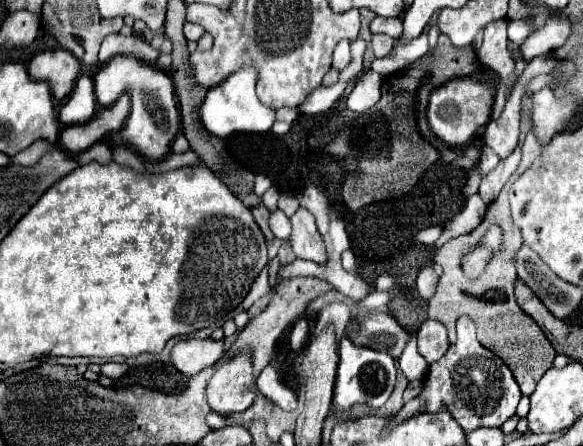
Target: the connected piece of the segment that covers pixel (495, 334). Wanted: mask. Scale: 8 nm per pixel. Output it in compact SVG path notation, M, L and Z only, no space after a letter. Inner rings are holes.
M504 187L502 193L498 195L498 199L488 207L482 223L472 233L450 239L446 245L442 245L438 249L434 261L438 261L442 265L444 275L440 277L438 289L436 289L434 297L430 299L428 317L440 321L448 329L450 343L454 343L456 341L456 321L462 315L468 315L476 325L478 341L486 349L496 353L512 369L512 375L516 377L522 395L530 395L534 391L538 379L552 367L556 351L548 343L546 335L536 325L536 321L532 321L532 317L528 317L528 313L524 313L520 309L520 305L516 303L514 285L518 281L518 273L516 273L514 259L516 259L516 253L518 253L520 245L522 245L522 237L520 237L520 231L514 227L514 223L510 219L508 187ZM494 223L502 229L502 249L490 257L488 265L484 267L484 273L480 277L468 279L464 275L464 271L460 269L460 257L468 249L474 249L482 241L482 235L486 233L486 229Z

